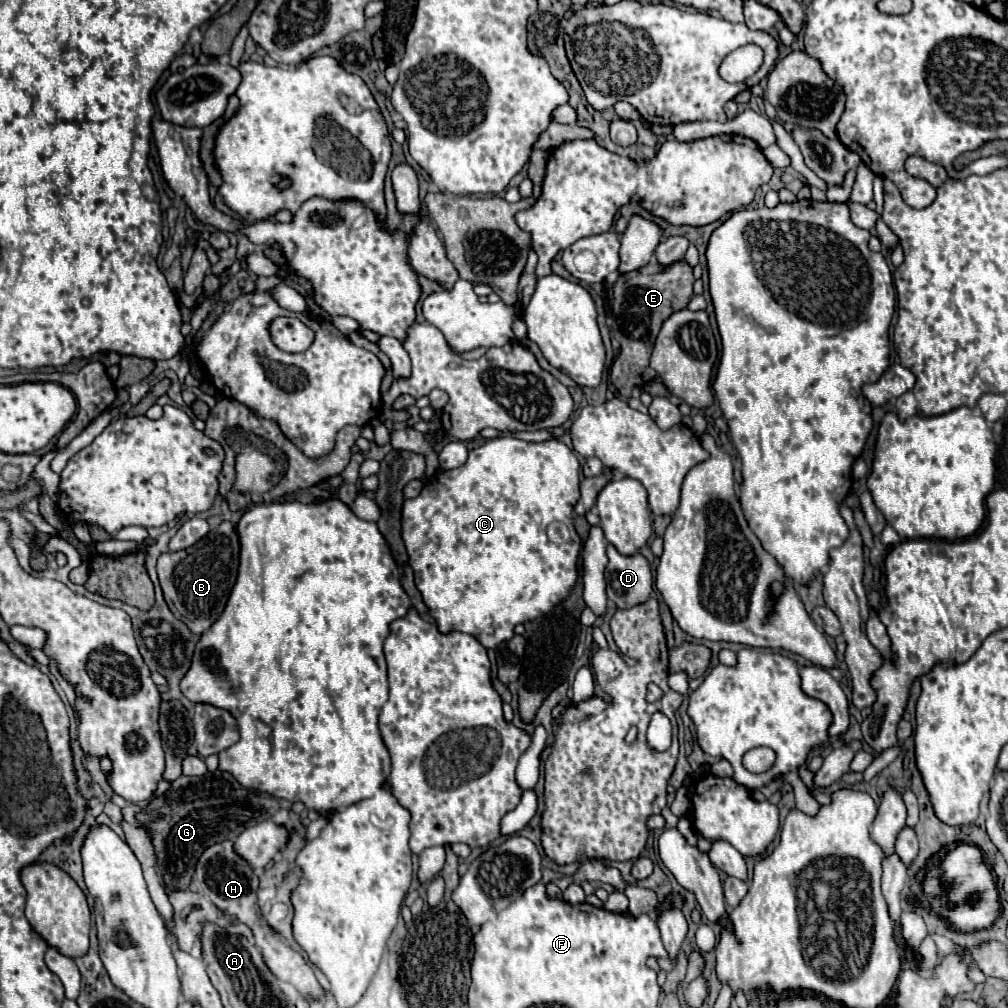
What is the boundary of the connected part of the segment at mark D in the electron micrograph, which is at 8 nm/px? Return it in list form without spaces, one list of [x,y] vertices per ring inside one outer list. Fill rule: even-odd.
[[[608,544],[606,566],[606,594],[618,608],[632,608],[644,604],[652,592],[652,572],[648,560],[636,552],[632,556],[620,554]]]

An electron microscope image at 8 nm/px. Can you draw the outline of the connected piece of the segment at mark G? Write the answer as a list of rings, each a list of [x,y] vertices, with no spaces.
[[[206,772],[204,776],[180,776],[170,782],[164,796],[150,798],[150,804],[142,806],[136,814],[136,822],[146,828],[156,852],[156,868],[160,884],[172,890],[190,888],[194,864],[202,856],[204,848],[222,842],[236,840],[246,828],[274,816],[282,802],[266,792],[244,788],[230,772]]]

